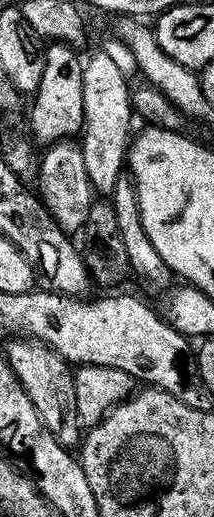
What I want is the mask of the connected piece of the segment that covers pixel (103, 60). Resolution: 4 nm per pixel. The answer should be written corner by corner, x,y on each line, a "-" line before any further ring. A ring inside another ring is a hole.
100,48
84,61
83,112
84,126
79,136
84,167
94,193
110,197
121,179
131,136
132,93
128,77
120,73
116,63

